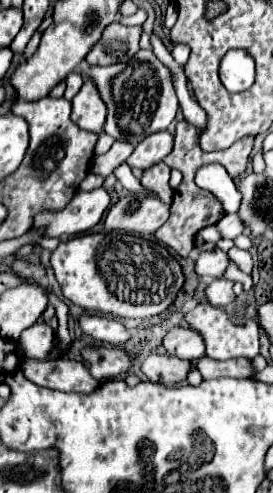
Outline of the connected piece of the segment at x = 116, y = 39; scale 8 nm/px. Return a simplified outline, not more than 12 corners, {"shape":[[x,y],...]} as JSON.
{"shape":[[111,22],[85,62],[107,66],[139,52],[141,26]]}

